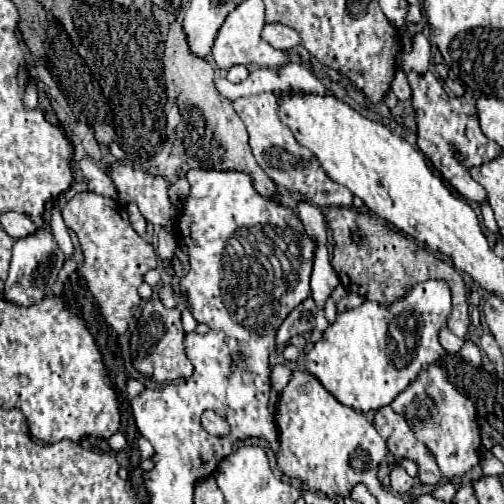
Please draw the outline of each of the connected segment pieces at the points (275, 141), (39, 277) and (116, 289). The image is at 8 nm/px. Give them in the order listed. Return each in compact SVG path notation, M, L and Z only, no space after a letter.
M273 91L259 93L259 95L249 95L249 97L239 97L239 99L233 101L233 107L235 107L237 115L243 119L245 127L247 127L249 145L253 149L253 155L255 155L257 163L263 167L263 171L277 185L299 193L303 199L311 201L317 207L331 207L331 205L349 207L351 199L353 199L351 191L345 191L343 185L329 179L329 175L323 171L317 157L307 147L303 147L295 141L291 129L279 117L279 111L277 111L279 101L281 101L281 95L277 95Z
M37 227L35 233L17 239L13 247L9 277L5 281L5 299L21 307L31 307L39 303L45 297L45 293L53 287L53 283L57 281L57 273L63 267L63 261L65 261L65 255L59 249L49 227Z
M91 191L77 193L71 201L67 201L63 207L63 219L65 225L79 237L83 251L83 263L75 273L69 275L69 281L79 281L85 285L101 309L105 325L117 335L123 333L129 319L141 305L137 287L143 283L143 275L157 267L153 245L133 231L129 215L121 203Z

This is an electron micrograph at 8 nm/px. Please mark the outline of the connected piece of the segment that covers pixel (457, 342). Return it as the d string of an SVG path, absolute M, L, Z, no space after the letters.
M439 329L439 341L441 341L443 349L449 351L449 353L457 353L461 349L461 345L463 345L463 339L453 335L449 329Z

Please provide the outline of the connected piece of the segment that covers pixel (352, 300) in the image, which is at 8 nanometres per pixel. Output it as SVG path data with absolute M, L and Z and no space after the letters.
M347 293L339 303L337 303L337 313L341 311L347 311L347 309L353 309L353 307L359 307L361 303L365 301L363 295L357 295L357 293Z

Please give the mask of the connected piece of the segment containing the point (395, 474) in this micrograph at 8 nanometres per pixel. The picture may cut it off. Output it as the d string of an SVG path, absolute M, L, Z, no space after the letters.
M393 467L391 469L391 489L395 493L407 493L411 487L413 487L413 477L407 475L407 471L403 467Z

